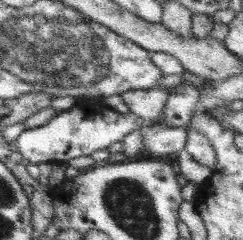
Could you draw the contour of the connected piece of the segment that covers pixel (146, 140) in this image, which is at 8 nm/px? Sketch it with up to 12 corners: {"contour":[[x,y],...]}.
{"contour":[[159,123],[141,134],[144,149],[157,159],[186,149],[187,127]]}

